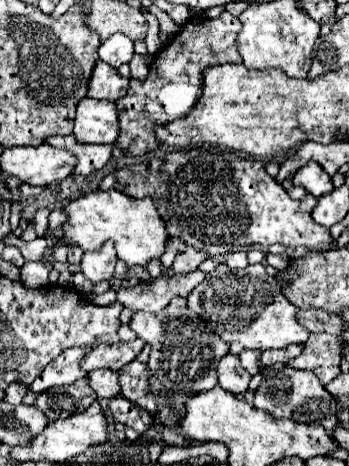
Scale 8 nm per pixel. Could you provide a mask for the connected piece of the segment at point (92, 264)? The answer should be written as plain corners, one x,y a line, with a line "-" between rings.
106,242
100,250
94,252
84,252
80,268
82,274
86,276
86,280
90,282
102,282
102,280
110,280
114,276
114,266
116,266
116,250
112,246
112,242

